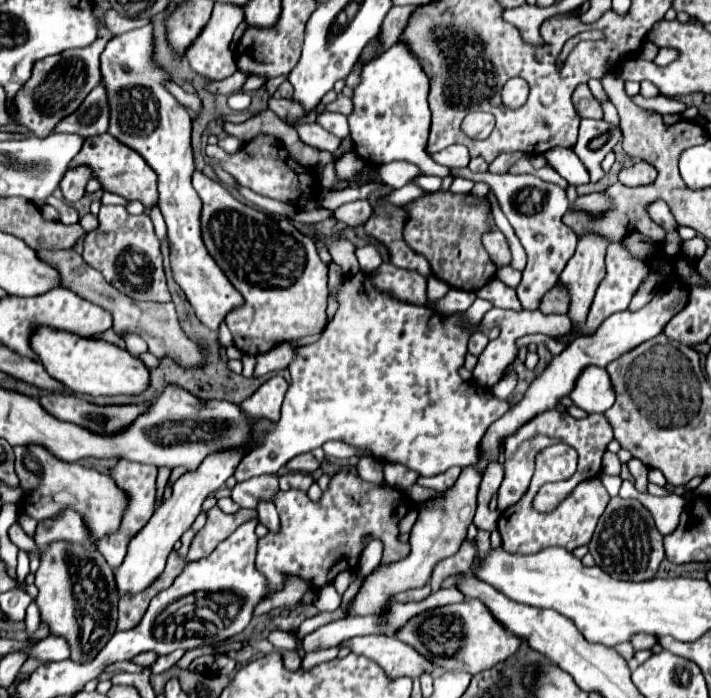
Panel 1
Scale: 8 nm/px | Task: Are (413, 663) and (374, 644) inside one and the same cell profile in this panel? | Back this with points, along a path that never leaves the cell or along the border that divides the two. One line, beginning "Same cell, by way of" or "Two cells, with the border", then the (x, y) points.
Same cell, by way of (413, 662)

